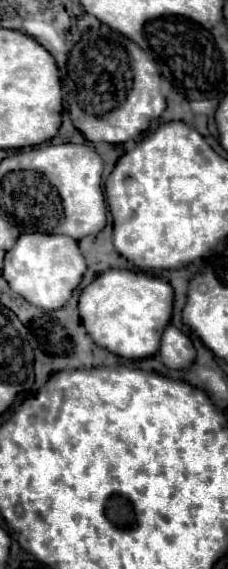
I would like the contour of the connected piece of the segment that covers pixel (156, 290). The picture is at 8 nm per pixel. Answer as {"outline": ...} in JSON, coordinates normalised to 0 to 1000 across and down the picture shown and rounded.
{"outline":[[[469,473],[390,497],[346,522],[355,564],[399,596],[548,631],[662,627],[697,613],[697,596],[750,561],[759,504],[654,480],[566,473]]]}

